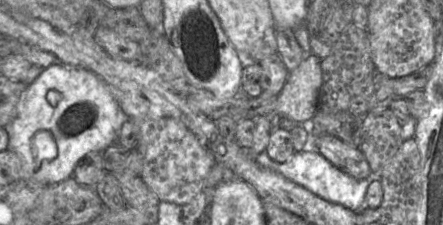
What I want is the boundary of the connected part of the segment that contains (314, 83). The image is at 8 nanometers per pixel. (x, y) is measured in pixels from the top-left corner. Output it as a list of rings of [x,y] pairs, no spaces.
[[[307,54],[301,64],[295,70],[289,72],[286,83],[277,97],[274,113],[285,116],[297,124],[308,124],[311,121],[318,109],[318,98],[322,86],[320,62],[321,60],[317,56]]]

